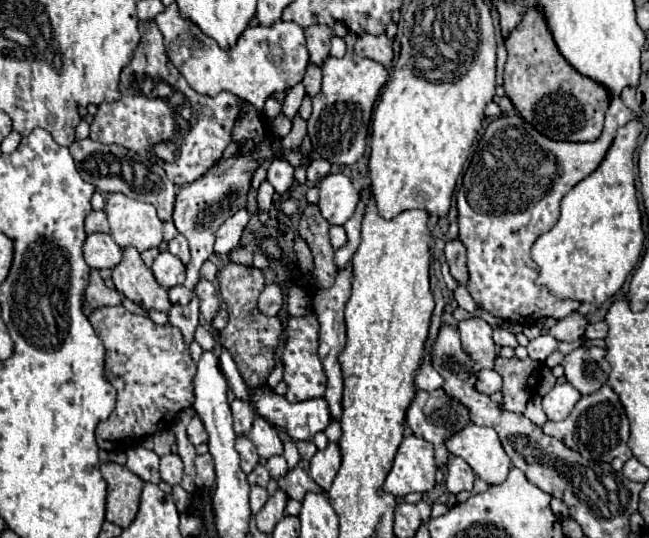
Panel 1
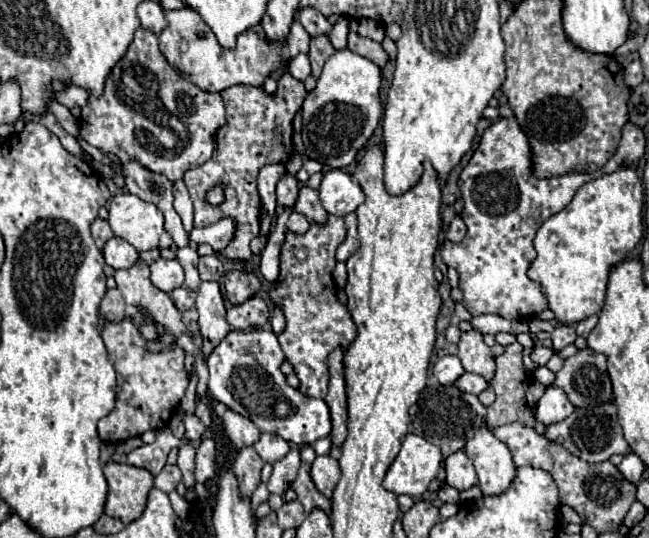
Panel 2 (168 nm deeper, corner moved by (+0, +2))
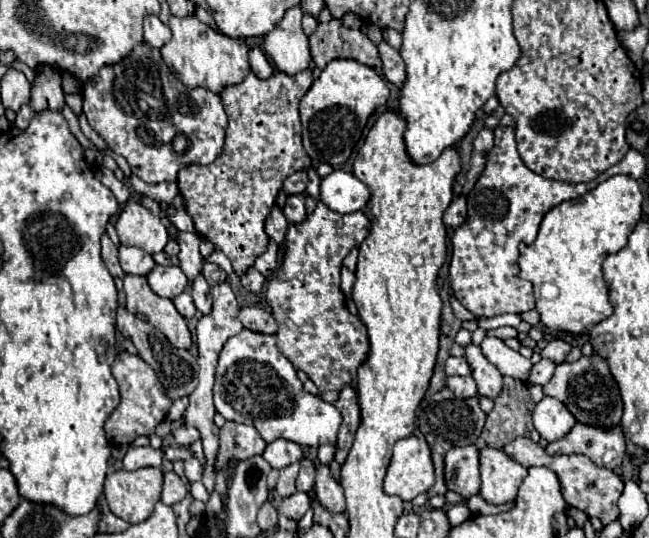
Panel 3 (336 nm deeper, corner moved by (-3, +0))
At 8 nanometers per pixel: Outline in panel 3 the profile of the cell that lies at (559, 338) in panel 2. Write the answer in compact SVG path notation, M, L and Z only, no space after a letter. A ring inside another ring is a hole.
M557 339L557 341L551 341L551 343L547 343L547 345L543 347L541 355L543 355L545 359L551 359L551 361L555 361L555 363L563 363L563 361L567 359L569 351L571 351L571 345L569 345L567 341L563 341L563 339Z

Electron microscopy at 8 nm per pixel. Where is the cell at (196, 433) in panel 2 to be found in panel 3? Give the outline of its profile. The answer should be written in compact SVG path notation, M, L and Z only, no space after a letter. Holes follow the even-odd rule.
M183 423L181 427L177 427L177 429L173 431L173 437L175 437L175 443L177 443L177 445L189 447L191 443L195 443L195 441L199 439L199 431L197 431L195 427Z

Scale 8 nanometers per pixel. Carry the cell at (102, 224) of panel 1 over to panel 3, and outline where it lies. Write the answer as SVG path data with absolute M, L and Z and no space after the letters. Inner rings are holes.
M105 233L103 237L101 237L101 255L103 255L103 261L105 261L105 265L107 265L107 269L111 271L111 275L113 277L125 277L125 271L121 269L121 265L119 265L119 259L117 259L117 247L113 245L113 241L109 239L109 235Z

